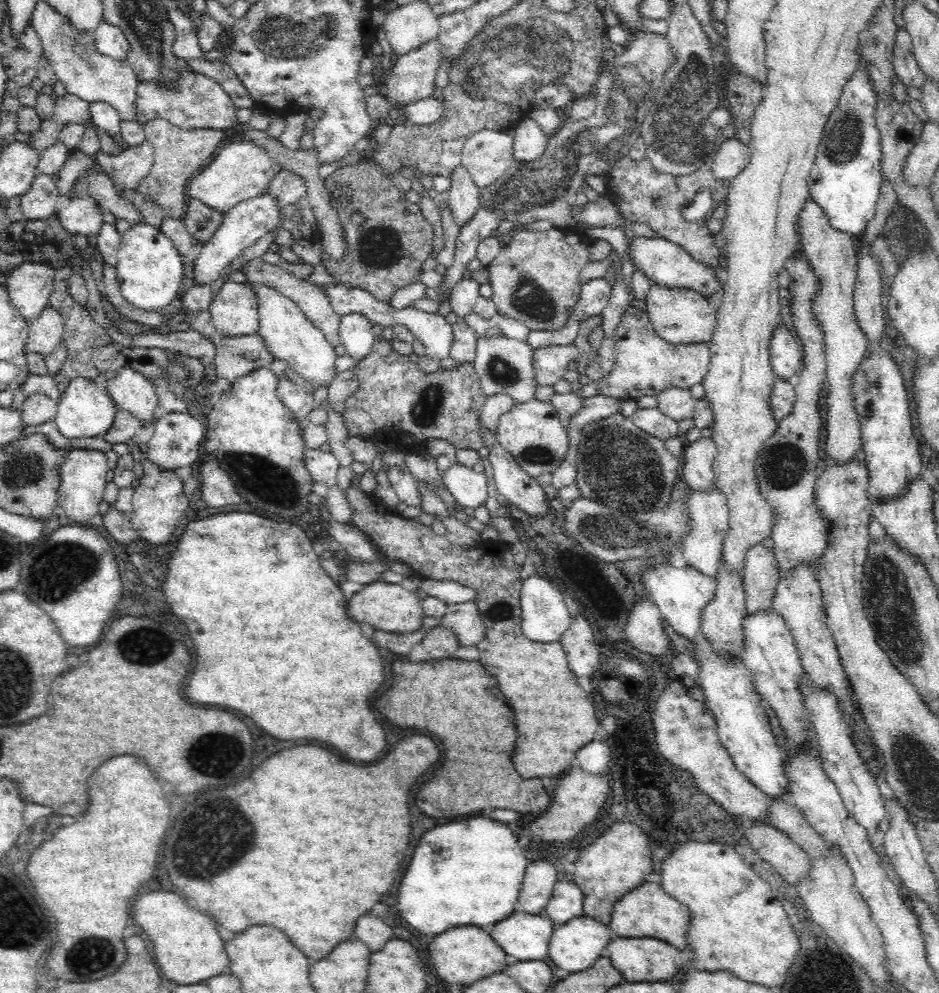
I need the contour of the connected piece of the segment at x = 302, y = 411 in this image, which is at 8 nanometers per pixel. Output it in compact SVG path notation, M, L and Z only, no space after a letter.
M282 376L275 394L279 397L280 402L295 416L300 425L308 422L310 411L316 407L313 397L308 392L304 392L300 386L292 384L288 377Z

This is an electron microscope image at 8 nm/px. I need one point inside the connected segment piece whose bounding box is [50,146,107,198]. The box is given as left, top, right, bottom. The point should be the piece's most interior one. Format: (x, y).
(77, 164)

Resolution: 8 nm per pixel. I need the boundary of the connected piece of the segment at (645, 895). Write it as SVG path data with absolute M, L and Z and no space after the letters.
M643 881L638 887L616 900L612 908L611 922L607 925L613 937L650 937L663 940L674 948L692 955L687 944L687 930L690 924L690 911L684 904L672 898L660 884Z

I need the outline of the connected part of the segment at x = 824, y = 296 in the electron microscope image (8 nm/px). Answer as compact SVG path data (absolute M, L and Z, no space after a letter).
M809 198L799 212L798 231L800 231L800 247L803 248L806 261L812 273L818 279L818 290L812 296L812 315L823 333L825 347L826 374L828 382L828 398L826 422L826 455L831 460L844 465L861 452L861 428L858 413L853 400L853 376L861 366L869 342L859 328L853 307L853 294L857 279L857 260L855 241L848 233L841 233L832 228L826 213Z

